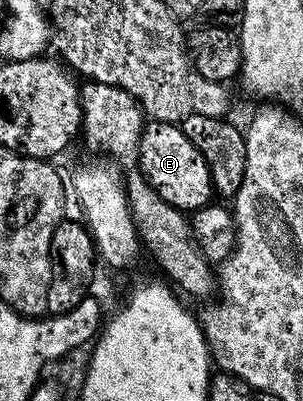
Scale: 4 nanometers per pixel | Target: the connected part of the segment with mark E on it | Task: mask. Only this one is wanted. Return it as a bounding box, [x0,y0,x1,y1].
[138,121,213,212]

